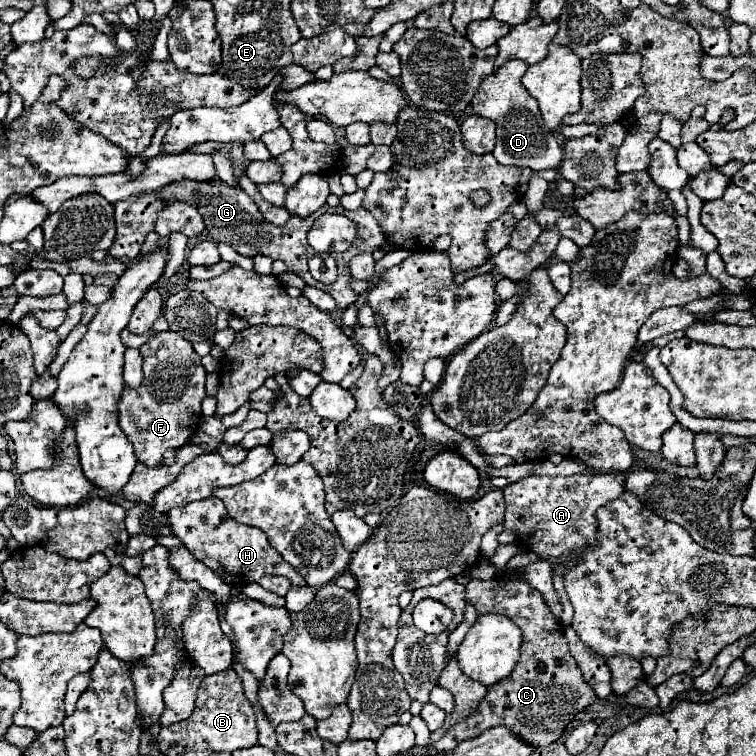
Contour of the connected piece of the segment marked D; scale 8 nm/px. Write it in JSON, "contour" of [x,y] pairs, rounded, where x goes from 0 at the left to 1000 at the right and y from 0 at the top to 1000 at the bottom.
{"contour":[[[673,79],[665,85],[652,101],[642,103],[631,116],[623,143],[628,151],[647,156],[657,164],[657,190],[652,206],[660,217],[679,217],[689,222],[702,222],[708,228],[724,222],[739,222],[745,212],[745,196],[737,190],[734,180],[721,172],[716,148],[710,143],[710,132],[700,127],[700,122],[689,111],[689,101],[694,98],[697,85],[689,79]]]}

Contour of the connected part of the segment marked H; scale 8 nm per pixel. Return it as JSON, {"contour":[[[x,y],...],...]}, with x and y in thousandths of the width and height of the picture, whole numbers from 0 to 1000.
{"contour":[[[284,656],[224,675],[224,688],[231,709],[245,720],[245,725],[306,775],[324,775],[353,759],[377,762],[385,767],[385,772],[406,775],[401,762],[356,722],[348,701],[337,696],[321,696],[308,688]]]}

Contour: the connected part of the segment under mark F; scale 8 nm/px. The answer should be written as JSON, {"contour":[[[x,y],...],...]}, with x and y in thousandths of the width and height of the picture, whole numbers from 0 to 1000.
{"contour":[[[213,439],[210,444],[200,447],[187,458],[187,471],[189,471],[189,495],[192,503],[181,516],[163,516],[160,532],[157,532],[157,561],[171,579],[171,585],[179,590],[181,608],[197,619],[210,619],[216,616],[216,601],[221,595],[234,595],[239,593],[255,571],[263,569],[269,558],[266,548],[266,529],[271,526],[271,500],[274,492],[266,481],[266,474],[255,463],[253,452],[245,452],[234,439]]]}

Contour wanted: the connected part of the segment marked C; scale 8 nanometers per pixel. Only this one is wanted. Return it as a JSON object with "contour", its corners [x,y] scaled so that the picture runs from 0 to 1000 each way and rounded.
{"contour":[[[623,767],[618,772],[618,796],[628,799],[634,812],[652,810],[679,820],[692,836],[689,868],[684,884],[673,892],[673,899],[663,899],[660,905],[649,907],[644,921],[636,926],[634,937],[620,950],[615,950],[615,955],[597,960],[586,976],[573,981],[573,987],[581,995],[591,995],[599,992],[610,979],[628,976],[639,966],[652,960],[673,960],[676,966],[681,966],[681,971],[697,976],[697,981],[705,987],[724,987],[739,979],[758,947],[774,939],[782,929],[787,929],[790,921],[771,899],[769,886],[755,870],[742,825],[721,802],[716,783],[705,780],[697,770],[687,767]]]}

